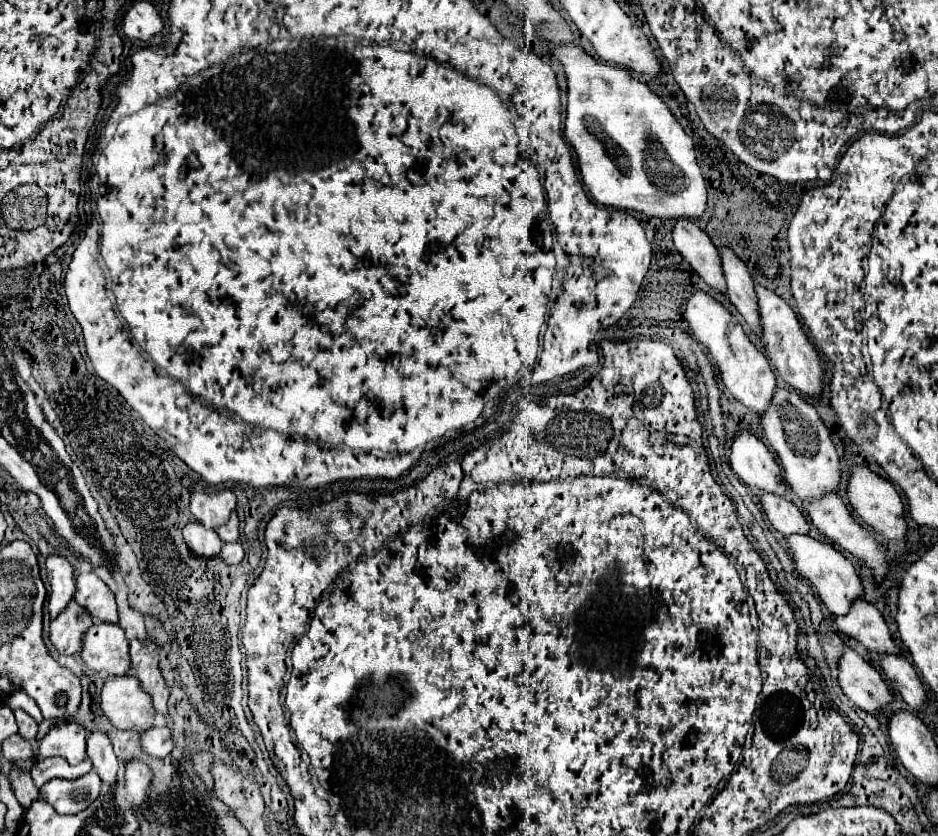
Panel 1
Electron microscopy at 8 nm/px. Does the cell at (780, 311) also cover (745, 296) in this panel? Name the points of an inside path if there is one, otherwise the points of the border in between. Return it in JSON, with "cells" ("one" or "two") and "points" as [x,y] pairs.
{"cells":"two","points":[[757,282],[757,284],[755,285],[755,291],[757,292],[758,310],[760,311],[762,325],[761,336]]}

